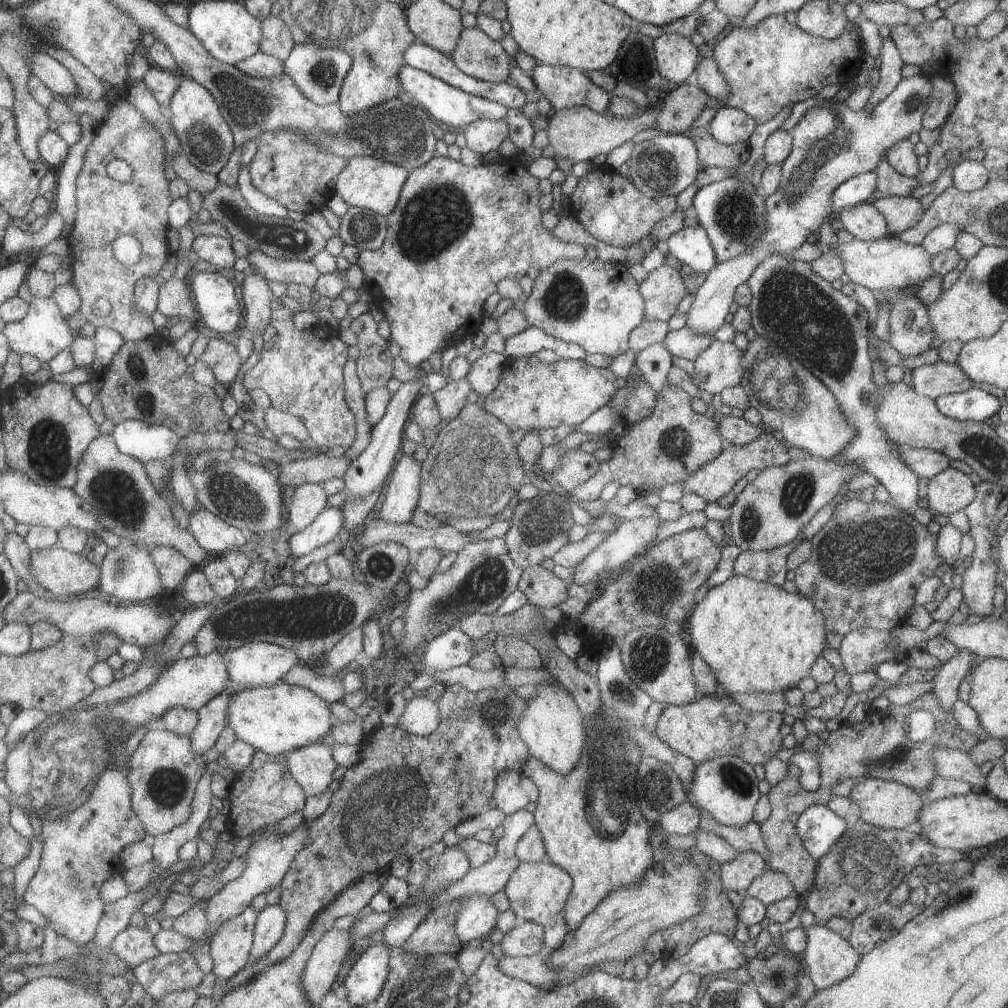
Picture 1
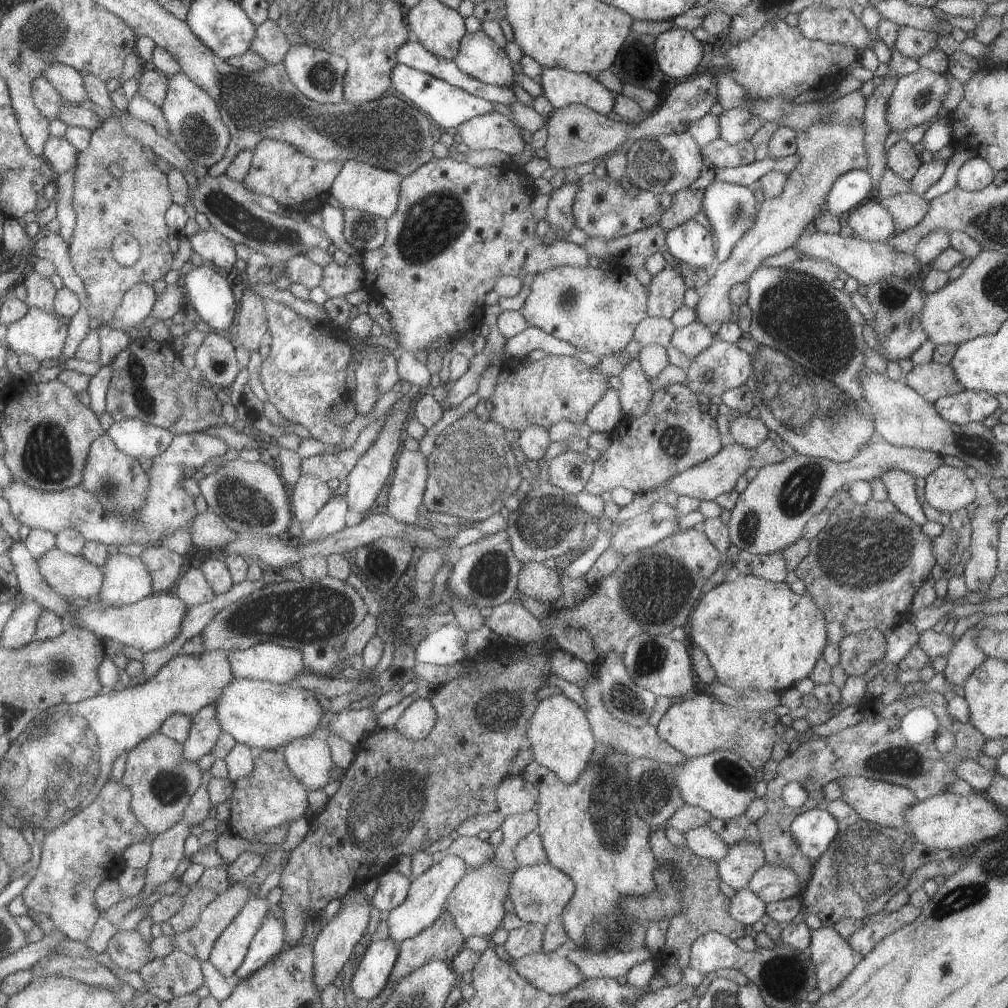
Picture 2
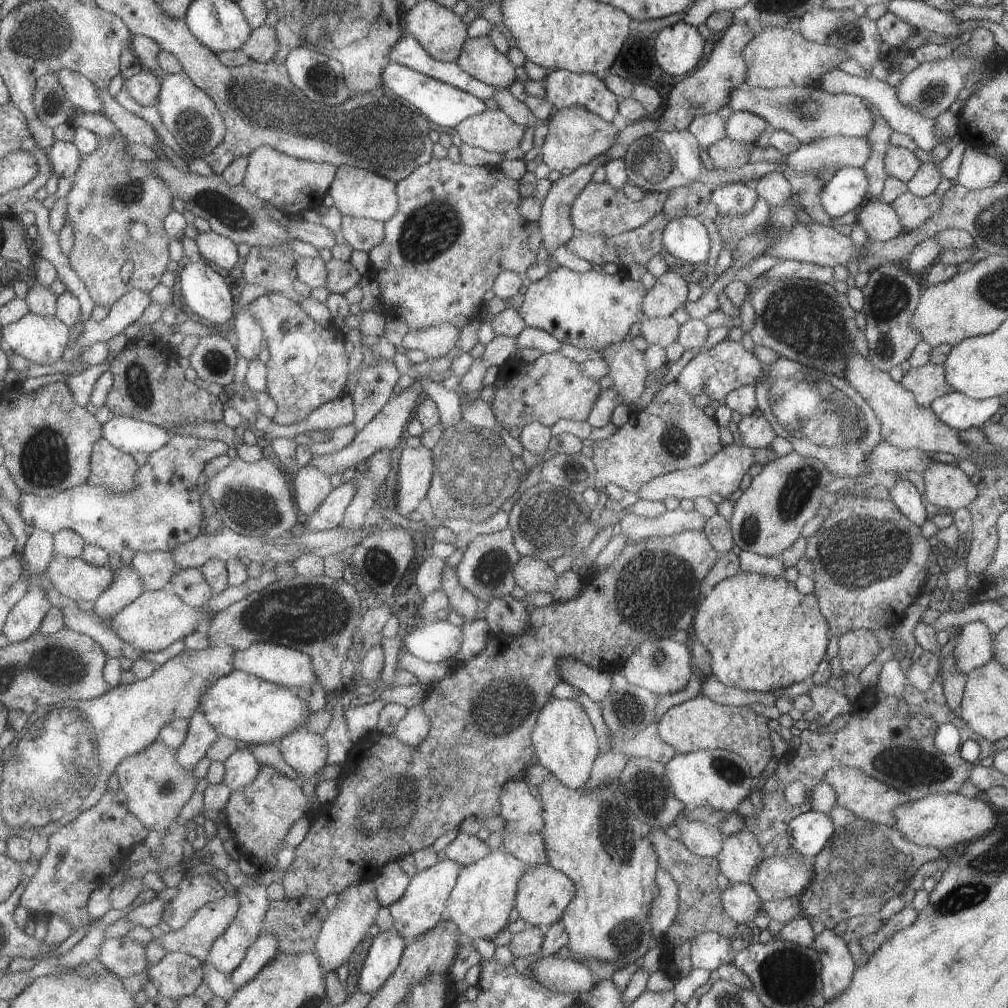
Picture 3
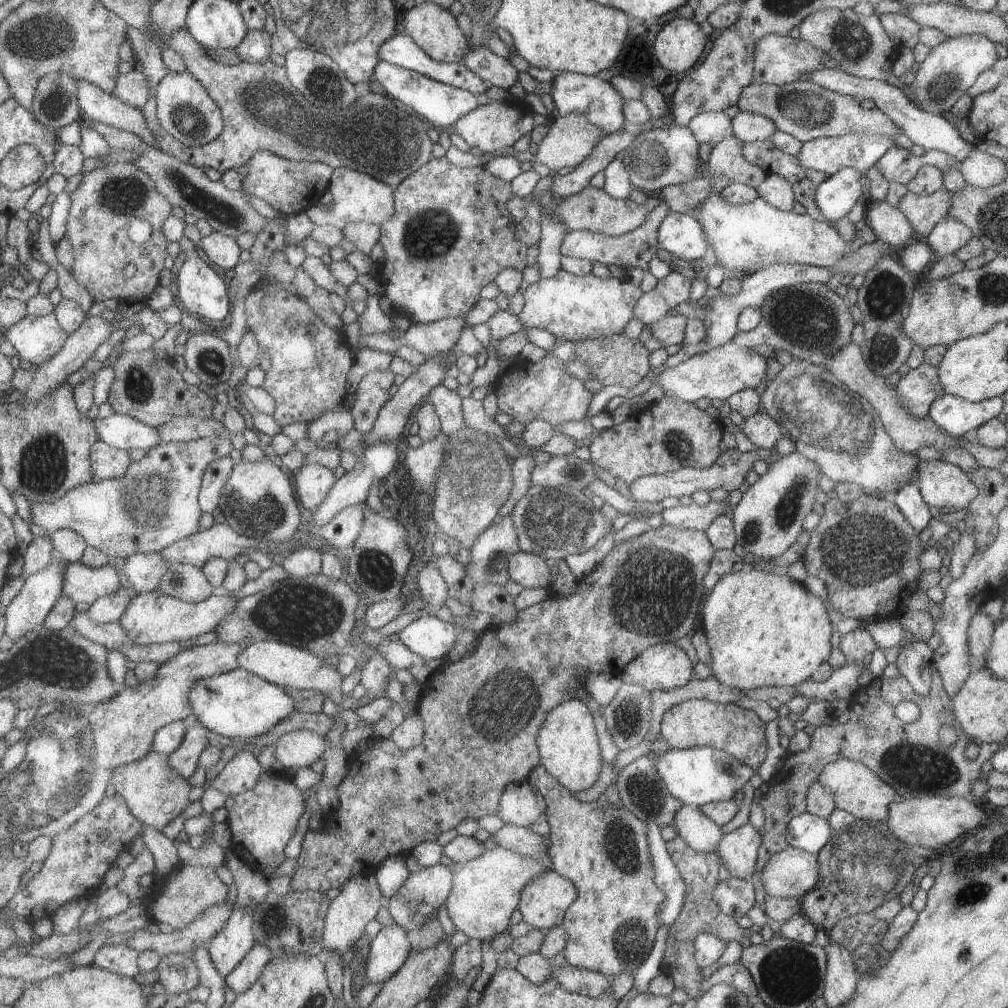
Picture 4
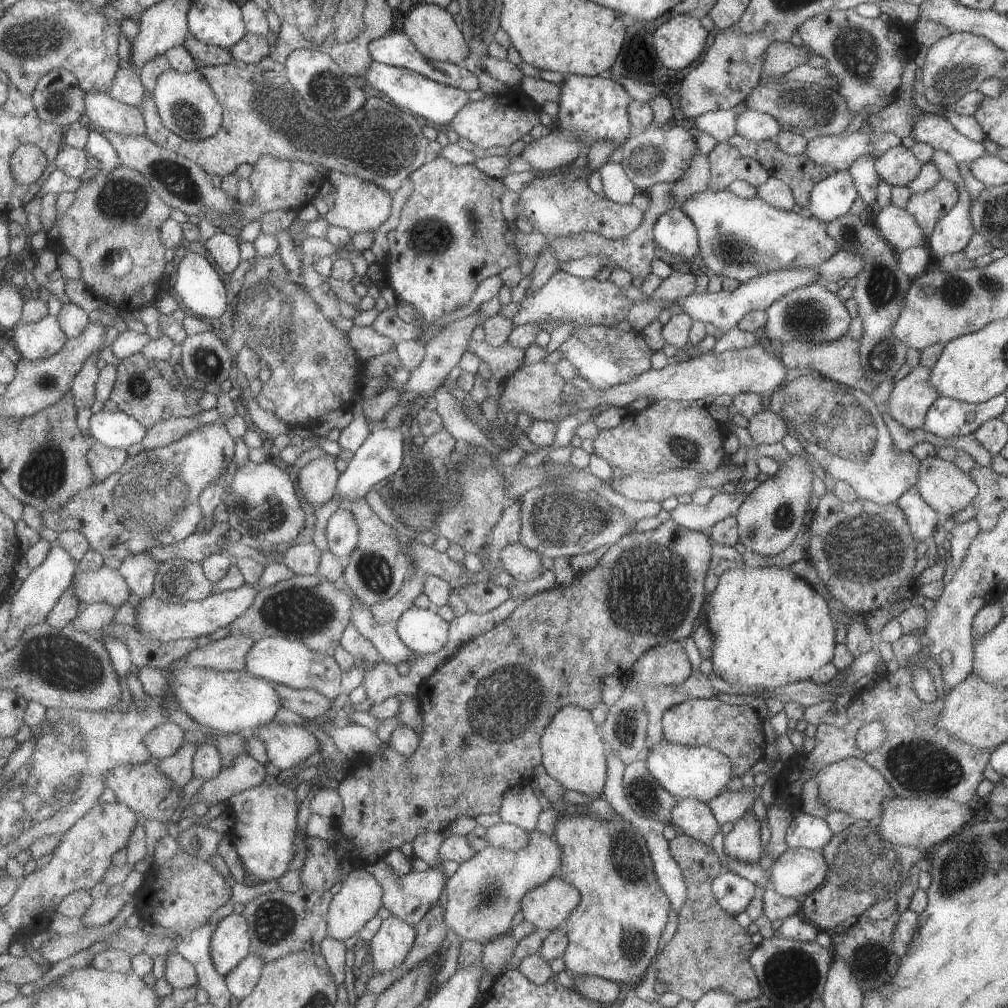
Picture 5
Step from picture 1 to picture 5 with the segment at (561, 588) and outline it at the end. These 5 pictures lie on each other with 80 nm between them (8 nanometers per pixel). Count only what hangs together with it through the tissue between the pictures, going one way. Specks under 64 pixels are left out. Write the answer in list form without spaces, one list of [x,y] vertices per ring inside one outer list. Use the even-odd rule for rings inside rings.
[[[520,542],[507,544],[499,552],[502,568],[513,577],[515,581],[528,582],[541,576],[544,568],[541,565],[539,554],[525,548]]]

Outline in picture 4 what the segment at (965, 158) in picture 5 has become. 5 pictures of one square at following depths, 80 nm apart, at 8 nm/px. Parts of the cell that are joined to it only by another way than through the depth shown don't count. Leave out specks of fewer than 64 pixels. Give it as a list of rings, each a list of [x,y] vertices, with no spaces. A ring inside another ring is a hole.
[[[824,67],[811,70],[811,72],[805,74],[804,78],[807,81],[821,85],[829,91],[855,97],[859,102],[869,98],[869,100],[873,102],[875,108],[879,108],[879,110],[899,128],[900,132],[903,132],[903,134],[911,140],[912,144],[921,146],[925,151],[934,148],[935,150],[953,156],[956,162],[960,163],[964,158],[967,158],[969,152],[975,148],[975,144],[972,145],[964,141],[959,136],[953,124],[949,124],[941,114],[931,114],[921,110],[909,101],[899,88],[888,84],[886,81],[857,78],[851,76],[851,74],[845,74],[843,70],[835,68],[826,69]]]

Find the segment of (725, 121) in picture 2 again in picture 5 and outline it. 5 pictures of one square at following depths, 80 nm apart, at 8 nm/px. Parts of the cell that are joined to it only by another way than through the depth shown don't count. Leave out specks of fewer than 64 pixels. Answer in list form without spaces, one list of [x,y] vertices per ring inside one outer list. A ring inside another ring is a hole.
[[[746,109],[735,118],[735,133],[752,142],[773,140],[781,130],[775,118],[755,110]]]

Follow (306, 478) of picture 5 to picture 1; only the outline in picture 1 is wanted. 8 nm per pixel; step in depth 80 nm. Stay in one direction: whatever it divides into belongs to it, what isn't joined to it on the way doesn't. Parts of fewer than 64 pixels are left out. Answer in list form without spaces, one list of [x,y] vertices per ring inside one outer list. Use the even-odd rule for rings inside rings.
[[[307,483],[297,487],[288,514],[295,531],[308,529],[327,508],[327,492],[321,483]]]

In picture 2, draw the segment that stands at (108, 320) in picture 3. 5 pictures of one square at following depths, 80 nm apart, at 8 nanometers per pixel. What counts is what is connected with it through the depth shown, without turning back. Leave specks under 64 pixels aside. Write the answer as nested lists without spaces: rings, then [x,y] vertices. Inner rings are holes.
[[[137,283],[118,306],[116,320],[104,326],[115,327],[126,332],[127,329],[137,326],[145,318],[152,316],[157,301],[158,292],[154,285]]]

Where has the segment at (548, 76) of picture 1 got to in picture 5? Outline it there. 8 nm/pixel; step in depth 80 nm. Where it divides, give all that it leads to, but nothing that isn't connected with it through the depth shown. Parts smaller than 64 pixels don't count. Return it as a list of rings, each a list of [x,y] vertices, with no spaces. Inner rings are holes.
[[[567,75],[567,77],[558,84],[561,94],[559,94],[559,112],[555,122],[561,130],[569,130],[577,142],[583,144],[584,149],[591,148],[597,142],[609,142],[615,146],[623,146],[629,138],[631,128],[627,115],[627,106],[632,101],[631,96],[623,90],[615,80],[603,79],[600,76],[583,77],[580,75]]]

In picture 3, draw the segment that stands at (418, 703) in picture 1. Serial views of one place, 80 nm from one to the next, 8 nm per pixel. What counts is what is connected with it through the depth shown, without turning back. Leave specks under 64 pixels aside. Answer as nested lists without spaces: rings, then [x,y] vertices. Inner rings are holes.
[[[420,704],[409,707],[403,718],[395,725],[393,734],[407,746],[417,746],[425,740],[430,729],[430,720]]]

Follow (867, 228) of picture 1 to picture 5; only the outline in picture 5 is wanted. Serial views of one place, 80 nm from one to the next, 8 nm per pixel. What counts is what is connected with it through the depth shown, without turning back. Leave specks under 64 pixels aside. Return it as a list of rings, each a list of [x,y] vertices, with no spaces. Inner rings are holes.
[[[891,204],[878,211],[872,209],[869,221],[896,254],[913,246],[926,246],[927,238],[923,236],[921,226],[904,209]]]

